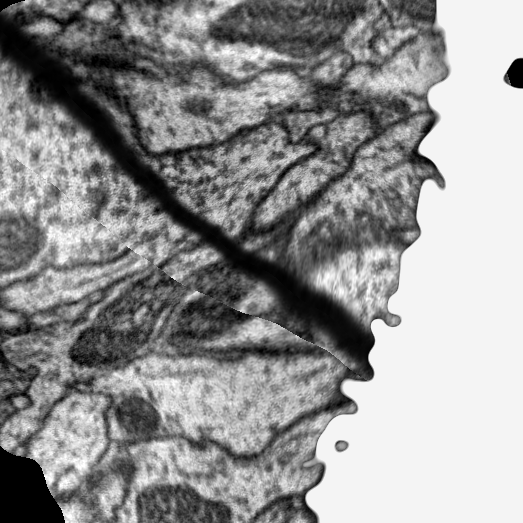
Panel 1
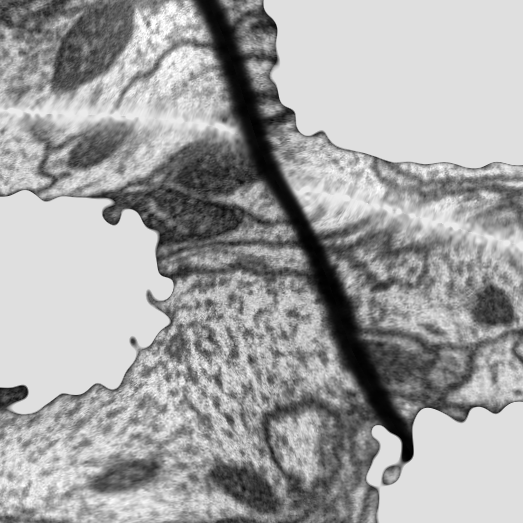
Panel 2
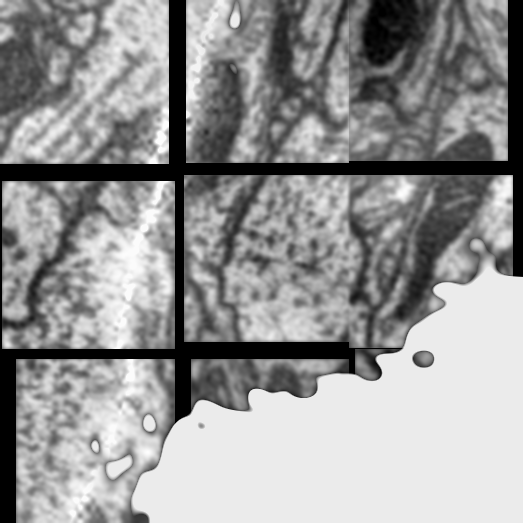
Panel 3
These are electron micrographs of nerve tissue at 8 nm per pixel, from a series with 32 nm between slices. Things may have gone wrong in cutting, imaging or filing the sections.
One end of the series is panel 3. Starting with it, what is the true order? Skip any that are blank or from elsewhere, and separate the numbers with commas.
3, 1, 2

